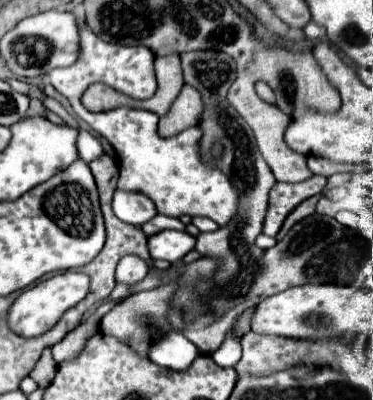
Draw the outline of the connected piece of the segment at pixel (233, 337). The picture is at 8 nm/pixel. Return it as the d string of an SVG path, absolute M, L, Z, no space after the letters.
M256 308L246 310L246 312L238 318L238 326L234 326L234 330L226 334L222 346L212 354L212 358L214 358L214 362L216 362L218 366L224 366L224 368L236 366L236 362L240 360L240 338L250 330L250 320L252 320L254 312L256 312Z

